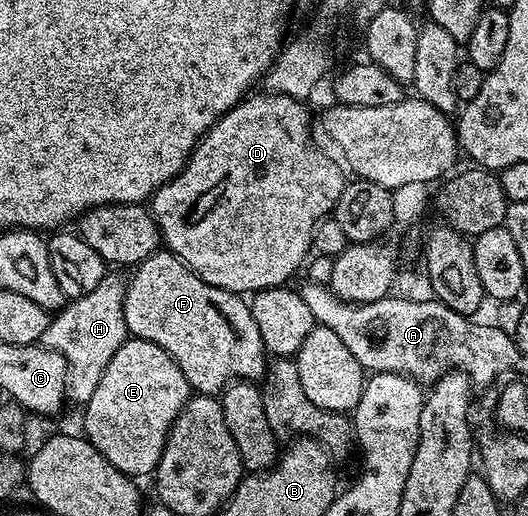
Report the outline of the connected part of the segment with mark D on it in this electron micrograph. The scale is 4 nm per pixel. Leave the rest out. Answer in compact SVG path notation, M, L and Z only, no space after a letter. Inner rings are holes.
M271 93L249 94L235 107L232 107L220 120L214 124L206 134L200 138L186 165L169 183L164 183L152 192L150 210L154 221L160 226L160 238L163 246L180 260L202 281L214 285L218 289L235 291L237 293L255 293L267 287L283 287L289 282L288 278L296 270L305 266L312 251L312 234L325 219L335 212L338 197L342 197L342 189L346 182L346 171L339 162L335 163L328 155L323 155L312 144L312 127L308 124L308 111L303 102L294 97L274 95Z

